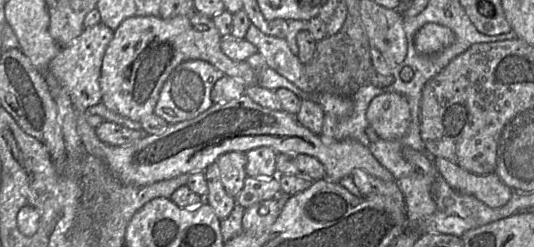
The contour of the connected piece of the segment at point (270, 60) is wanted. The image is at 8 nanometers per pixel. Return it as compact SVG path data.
M289 20L286 38L269 36L251 24L245 40L256 46L269 68L273 69L300 90L311 93L311 88L304 73L304 64L298 59L296 35L308 30L309 21Z

